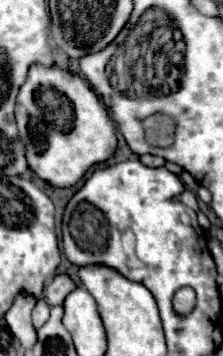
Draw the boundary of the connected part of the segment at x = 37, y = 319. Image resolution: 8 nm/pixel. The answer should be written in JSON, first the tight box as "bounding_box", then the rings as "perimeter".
{"bounding_box":[32,300,50,330],"perimeter":[[[38,300],[36,306],[34,306],[34,310],[32,310],[32,326],[36,330],[48,320],[48,312],[50,312],[50,308],[46,306],[46,302],[44,300]]]}

